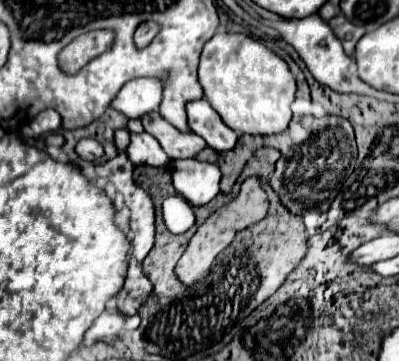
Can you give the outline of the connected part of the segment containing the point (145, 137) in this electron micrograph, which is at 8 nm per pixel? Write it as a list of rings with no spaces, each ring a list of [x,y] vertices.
[[[147,132],[131,134],[131,144],[127,148],[127,154],[133,164],[167,166],[167,162],[169,162],[169,156],[163,152],[159,142]]]

